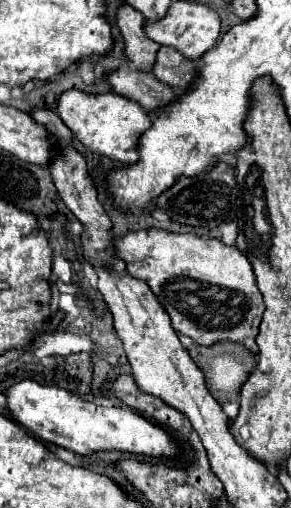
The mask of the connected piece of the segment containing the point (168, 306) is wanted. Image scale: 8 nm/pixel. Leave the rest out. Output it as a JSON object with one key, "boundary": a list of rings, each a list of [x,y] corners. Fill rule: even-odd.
{"boundary":[[[149,228],[115,240],[115,252],[123,256],[131,276],[149,284],[177,332],[193,338],[201,346],[233,340],[253,354],[259,352],[255,336],[265,304],[259,296],[253,268],[237,246],[227,246],[217,238]]]}

